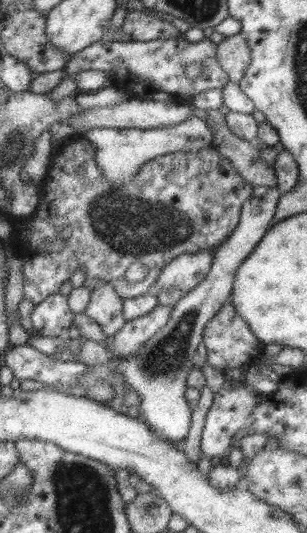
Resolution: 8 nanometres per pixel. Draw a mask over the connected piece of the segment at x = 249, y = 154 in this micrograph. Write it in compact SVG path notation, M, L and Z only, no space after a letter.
M209 110L206 116L213 122L215 129L211 139L212 147L231 161L238 175L252 187L275 188L277 181L273 167L260 159L260 150L256 148L254 142L247 142L234 136L226 128L225 115L221 115L218 110Z

